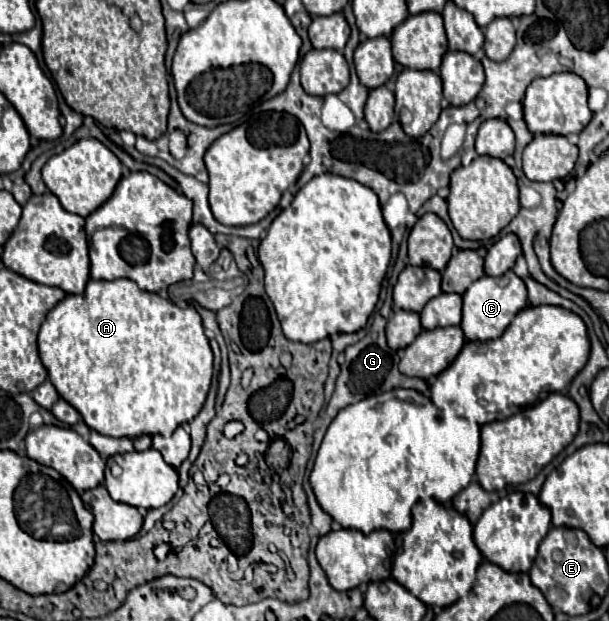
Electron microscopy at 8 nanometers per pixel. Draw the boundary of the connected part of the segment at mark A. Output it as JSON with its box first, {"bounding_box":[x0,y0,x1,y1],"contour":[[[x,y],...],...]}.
{"bounding_box":[38,279,212,439],"contour":[[[90,279],[86,285],[86,291],[82,295],[66,295],[48,315],[46,321],[40,327],[38,333],[38,351],[40,351],[40,359],[48,371],[48,379],[50,383],[56,387],[56,391],[60,393],[62,399],[66,399],[84,419],[84,423],[108,437],[126,437],[126,439],[134,439],[140,435],[168,435],[172,433],[178,425],[192,421],[208,395],[210,389],[210,379],[212,379],[212,349],[210,343],[204,335],[204,327],[202,327],[202,319],[196,313],[194,307],[188,309],[180,309],[174,303],[170,303],[168,299],[158,297],[156,293],[148,293],[142,291],[134,281],[130,279],[114,279],[114,281],[96,281]]]}

